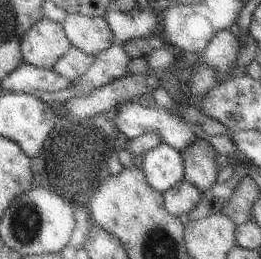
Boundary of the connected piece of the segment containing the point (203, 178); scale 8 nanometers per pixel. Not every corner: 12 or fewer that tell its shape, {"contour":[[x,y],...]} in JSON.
{"contour":[[194,139],[181,155],[182,181],[200,193],[215,185],[219,169],[208,141]]}

